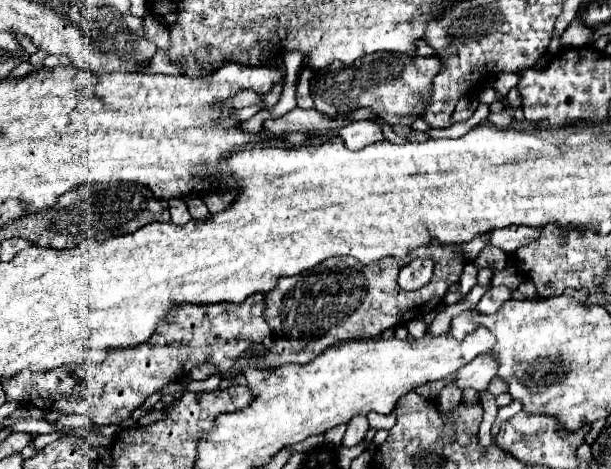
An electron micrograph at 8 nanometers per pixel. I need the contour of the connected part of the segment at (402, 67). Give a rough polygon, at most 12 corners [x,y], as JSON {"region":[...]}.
{"region":[[366,56],[312,80],[316,110],[410,126],[440,58]]}

